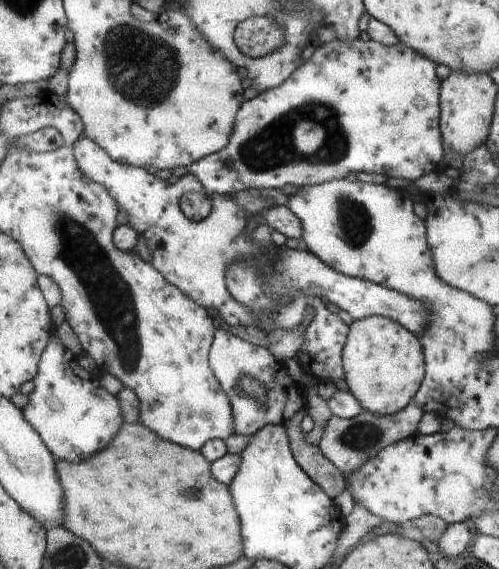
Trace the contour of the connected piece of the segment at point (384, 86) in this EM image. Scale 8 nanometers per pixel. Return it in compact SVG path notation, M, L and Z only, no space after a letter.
M336 37L331 42L324 43L318 48L315 56L305 66L302 66L284 86L265 91L253 100L246 101L238 114L237 125L230 145L225 150L209 155L190 167L189 173L202 180L203 188L197 191L188 191L180 201L180 209L191 221L201 222L212 212L211 199L214 194L236 195L248 190L282 190L286 185L297 185L301 188L319 186L335 179L348 179L350 173L362 173L362 171L364 173L380 173L380 175L386 175L388 179L396 178L410 183L424 177L431 171L439 169L443 161L443 147L439 128L439 87L441 79L438 79L436 75L436 66L433 61L420 55L417 51L413 51L412 48L406 47L402 42L393 46L386 46L372 40L365 42L358 38L353 42L346 43Z

